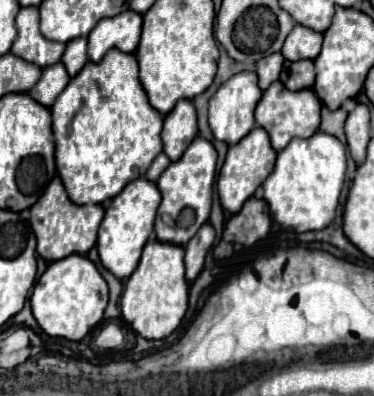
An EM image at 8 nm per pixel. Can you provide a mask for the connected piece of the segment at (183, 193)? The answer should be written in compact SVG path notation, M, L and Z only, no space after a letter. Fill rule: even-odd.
M196 137L190 147L184 151L184 155L178 161L172 161L166 171L158 179L158 189L162 193L162 203L158 207L158 217L156 217L156 235L158 241L172 241L176 245L186 245L194 233L208 221L210 215L210 205L212 205L212 187L214 187L214 177L216 177L216 149L214 145L204 139ZM184 207L192 207L196 211L196 223L188 229L180 229L176 225L176 217Z

